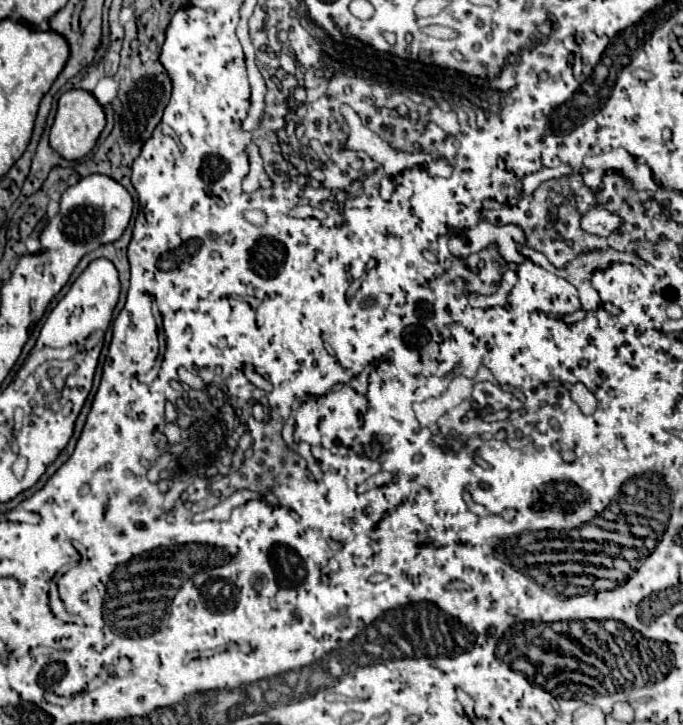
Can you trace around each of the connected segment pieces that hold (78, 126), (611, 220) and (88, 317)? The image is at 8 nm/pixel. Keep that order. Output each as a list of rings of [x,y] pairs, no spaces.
[[[71,89],[59,97],[57,115],[49,133],[49,145],[63,159],[77,161],[77,159],[83,159],[95,147],[103,127],[105,127],[105,113],[103,113],[103,107],[97,103],[97,99],[89,91]]]
[[[594,205],[581,218],[581,228],[591,235],[599,235],[599,237],[609,237],[615,231],[619,231],[621,227],[621,219],[619,215],[607,211],[601,205]]]
[[[93,259],[89,267],[75,279],[67,295],[57,303],[57,307],[49,313],[43,329],[37,339],[37,347],[63,347],[71,343],[85,343],[93,331],[107,329],[113,317],[113,309],[119,301],[121,285],[117,277],[117,269],[109,259]]]

